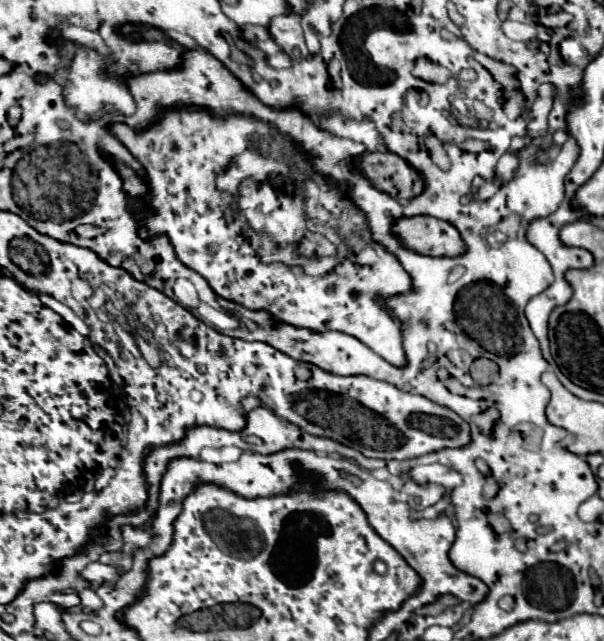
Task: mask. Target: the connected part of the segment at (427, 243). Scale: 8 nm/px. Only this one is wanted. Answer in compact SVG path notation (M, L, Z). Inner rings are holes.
M402 216L394 220L390 232L402 246L424 256L458 256L464 252L460 232L452 224L432 216Z

